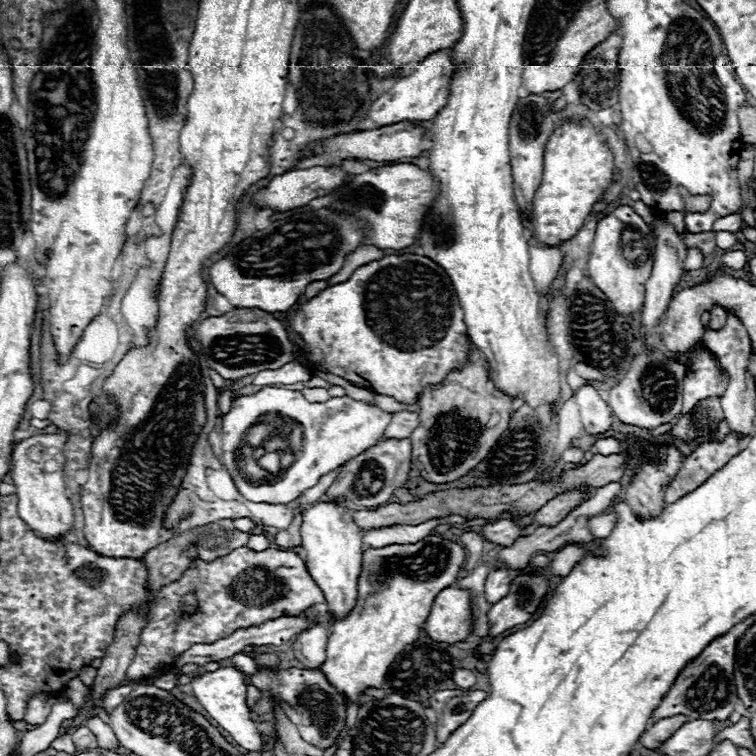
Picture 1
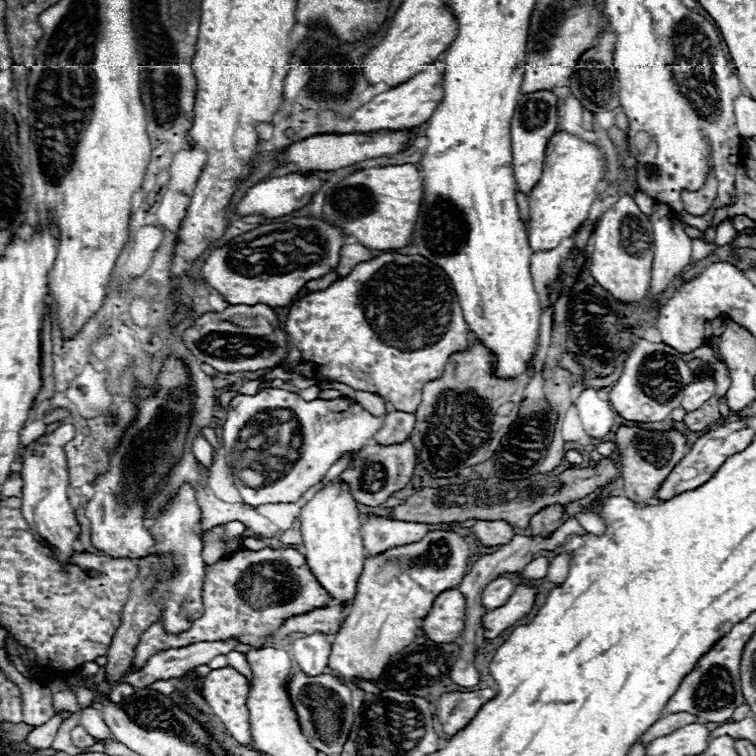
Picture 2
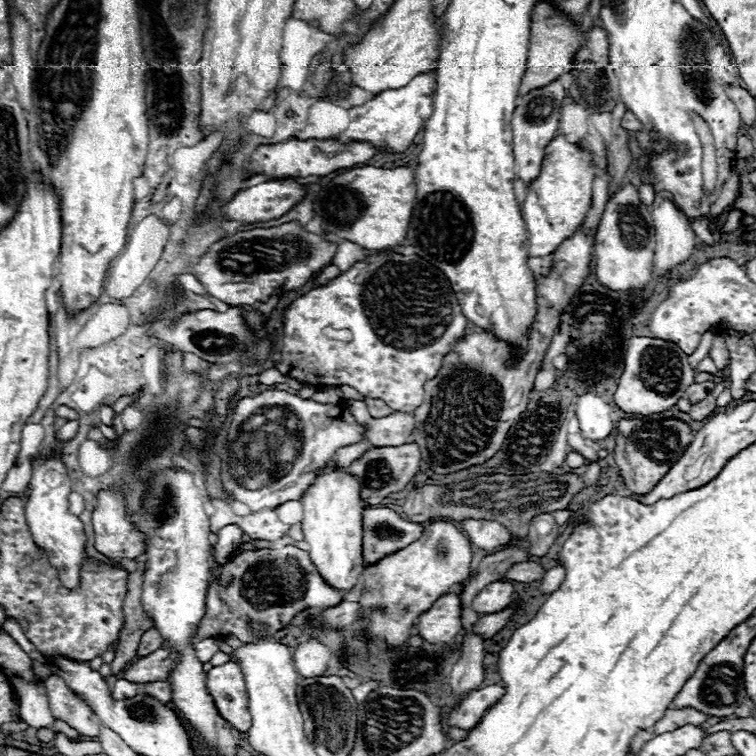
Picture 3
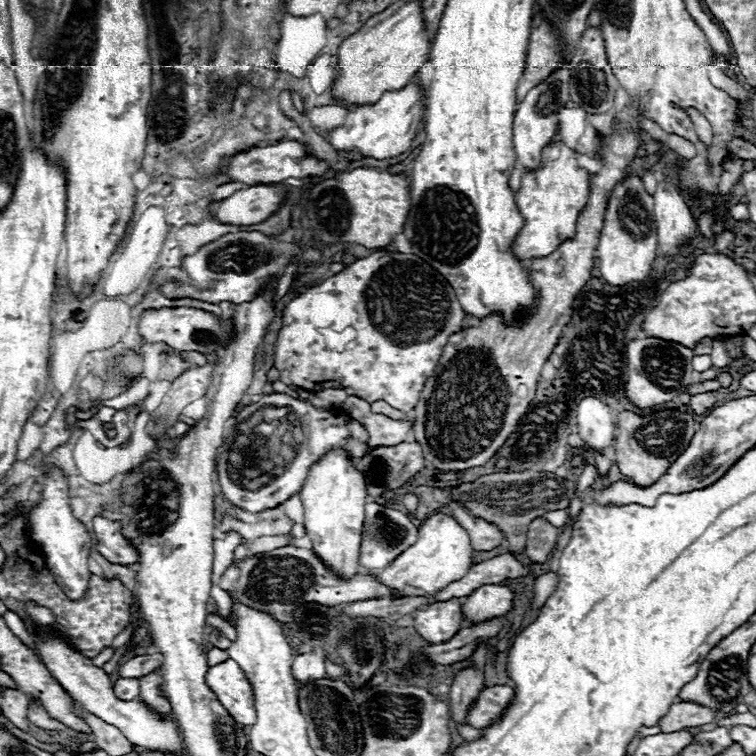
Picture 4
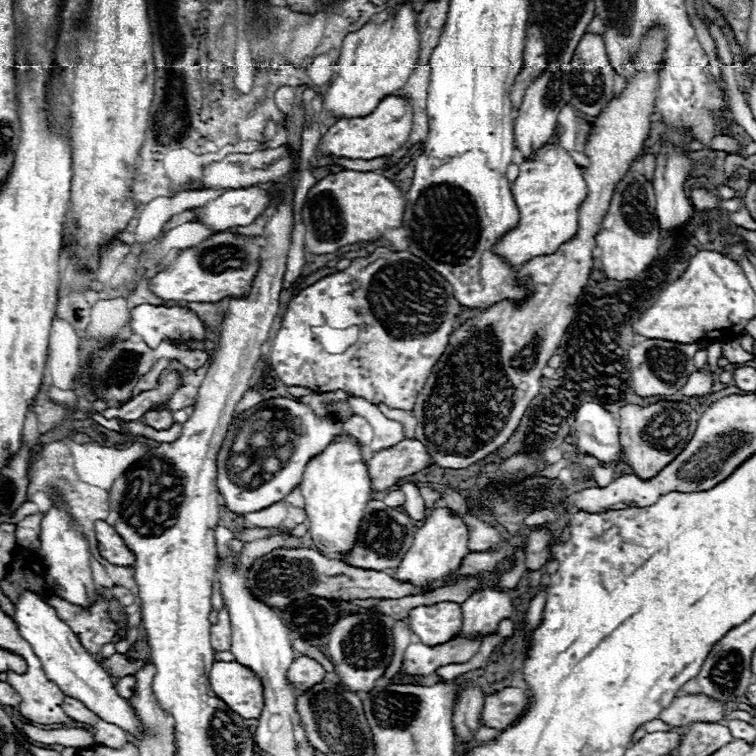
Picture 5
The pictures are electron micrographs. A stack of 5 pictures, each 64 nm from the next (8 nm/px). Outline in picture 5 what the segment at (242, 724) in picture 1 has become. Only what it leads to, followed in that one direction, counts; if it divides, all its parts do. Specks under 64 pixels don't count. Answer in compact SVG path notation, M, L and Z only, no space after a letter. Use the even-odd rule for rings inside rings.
M216 662L210 672L210 686L214 688L214 692L218 692L218 696L222 696L222 700L226 700L226 704L230 704L230 710L238 712L242 718L248 720L258 718L262 714L264 708L262 680L248 666L242 666L238 662Z

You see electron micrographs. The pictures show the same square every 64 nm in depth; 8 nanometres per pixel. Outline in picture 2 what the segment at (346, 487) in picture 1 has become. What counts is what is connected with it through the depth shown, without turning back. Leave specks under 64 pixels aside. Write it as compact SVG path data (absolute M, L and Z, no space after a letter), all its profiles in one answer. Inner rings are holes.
M402 442L392 446L380 446L380 444L364 446L358 452L358 456L354 456L354 460L348 464L348 468L340 474L340 478L350 484L350 490L354 492L354 498L360 504L380 506L392 496L392 492L402 490L412 480L416 462L418 462L418 452L412 442ZM374 464L380 464L382 468L374 468Z

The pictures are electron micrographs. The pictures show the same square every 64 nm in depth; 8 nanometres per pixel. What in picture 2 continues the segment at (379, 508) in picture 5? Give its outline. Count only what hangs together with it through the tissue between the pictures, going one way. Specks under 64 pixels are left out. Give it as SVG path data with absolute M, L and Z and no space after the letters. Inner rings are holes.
M362 514L362 540L368 556L382 554L390 548L412 544L428 532L428 524L400 522L378 514Z

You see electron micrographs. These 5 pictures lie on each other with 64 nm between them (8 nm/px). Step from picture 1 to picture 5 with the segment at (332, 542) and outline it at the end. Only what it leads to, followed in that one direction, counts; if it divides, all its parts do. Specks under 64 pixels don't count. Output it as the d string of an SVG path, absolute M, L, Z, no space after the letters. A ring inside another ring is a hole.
M352 436L332 440L318 456L306 464L300 486L304 494L310 536L318 550L322 554L350 552L356 542L364 508L370 500L370 476L366 460L362 458L362 446Z

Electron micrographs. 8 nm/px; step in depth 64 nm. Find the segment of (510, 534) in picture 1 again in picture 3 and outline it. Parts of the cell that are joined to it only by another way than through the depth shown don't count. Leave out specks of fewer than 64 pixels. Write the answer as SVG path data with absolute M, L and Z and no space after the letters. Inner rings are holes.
M466 518L460 522L462 530L466 532L466 536L470 538L470 542L482 550L494 550L496 546L508 544L512 540L510 532L498 524L498 522L490 522L490 520L474 520L474 518Z

